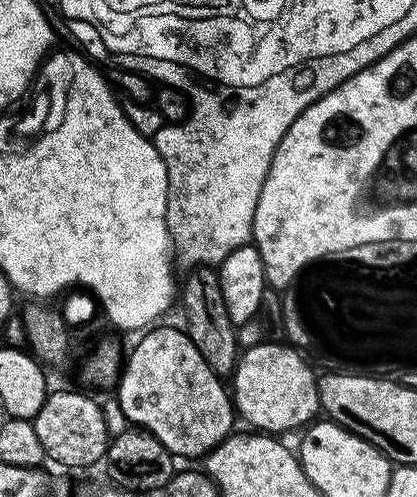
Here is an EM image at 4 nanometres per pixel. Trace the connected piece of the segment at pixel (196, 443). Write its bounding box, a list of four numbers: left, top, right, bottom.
[115,323,235,459]

